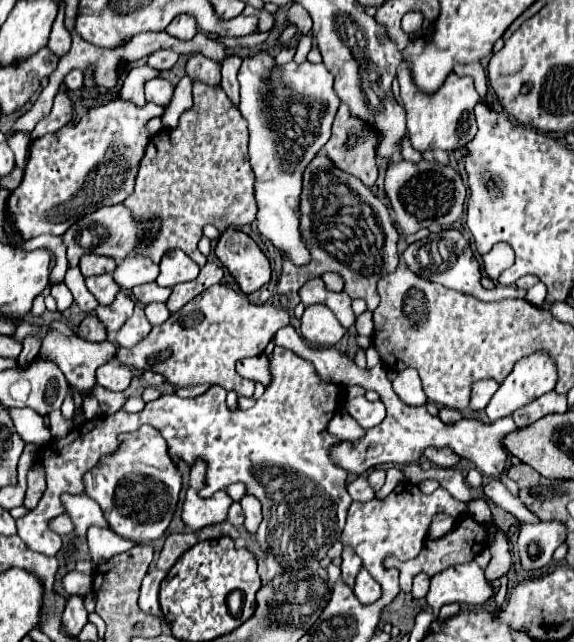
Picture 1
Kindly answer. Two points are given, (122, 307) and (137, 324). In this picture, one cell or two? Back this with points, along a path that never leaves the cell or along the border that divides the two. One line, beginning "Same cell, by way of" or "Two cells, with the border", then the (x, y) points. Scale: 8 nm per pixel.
Two cells, with the border (113, 340), (115, 334), (122, 328), (122, 325), (124, 325), (124, 323), (126, 323), (126, 321), (131, 317), (131, 314), (133, 314), (136, 302)

